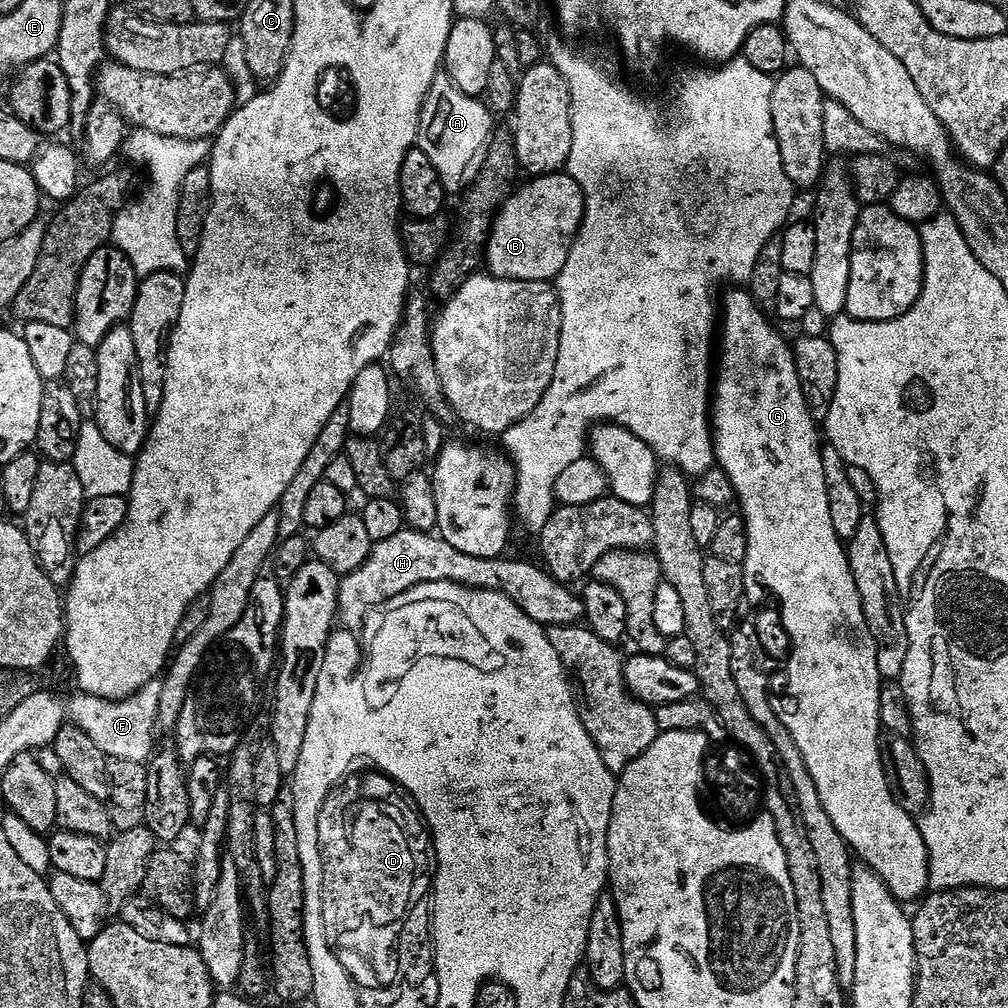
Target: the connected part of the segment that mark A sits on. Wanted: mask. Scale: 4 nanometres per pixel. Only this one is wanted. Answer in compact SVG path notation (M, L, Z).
M447 74L436 77L424 99L420 111L420 135L418 147L434 162L434 170L438 170L438 178L442 178L445 193L463 194L476 183L484 168L484 160L488 156L488 145L492 143L494 129L492 129L493 113L483 99L462 94L456 83Z

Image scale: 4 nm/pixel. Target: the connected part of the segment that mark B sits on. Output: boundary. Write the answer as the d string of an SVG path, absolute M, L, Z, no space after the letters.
M557 174L555 176L537 176L523 188L517 187L513 191L512 197L501 206L499 212L496 213L492 221L492 233L488 235L488 247L486 249L486 268L493 276L497 276L499 280L546 280L555 281L560 275L562 266L566 266L566 258L570 258L570 250L572 249L572 241L575 240L580 233L580 223L584 220L584 195L578 186L578 182L574 177L567 174Z

